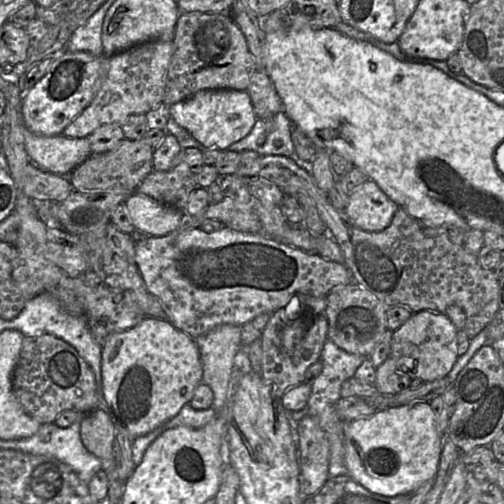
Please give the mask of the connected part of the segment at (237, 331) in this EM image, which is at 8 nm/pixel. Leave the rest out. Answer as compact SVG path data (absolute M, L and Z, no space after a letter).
M222 324L194 339L200 352L203 367L202 382L213 391L214 400L211 408L216 411L216 414L225 405L228 383L233 369L233 360L237 352L243 347L241 332L241 326Z

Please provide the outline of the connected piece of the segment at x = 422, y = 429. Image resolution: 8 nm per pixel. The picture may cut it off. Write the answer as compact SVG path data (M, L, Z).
M426 401L409 403L402 406L390 407L384 410L377 410L371 416L359 418L344 424L344 460L349 476L366 488L368 491L386 497L395 497L402 494L410 494L423 483L434 480L439 467L440 456L443 447L443 437L438 433L434 413L430 403Z

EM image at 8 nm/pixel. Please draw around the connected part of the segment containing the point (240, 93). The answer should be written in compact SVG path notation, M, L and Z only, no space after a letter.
M201 90L185 100L170 105L169 110L171 117L185 128L203 149L228 150L230 145L251 132L257 120L247 90Z

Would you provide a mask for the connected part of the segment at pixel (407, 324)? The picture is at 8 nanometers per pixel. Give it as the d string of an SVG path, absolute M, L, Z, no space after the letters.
M432 310L414 312L393 331L390 356L394 358L398 371L412 380L419 378L424 382L431 382L445 378L458 358L457 331L445 313Z

